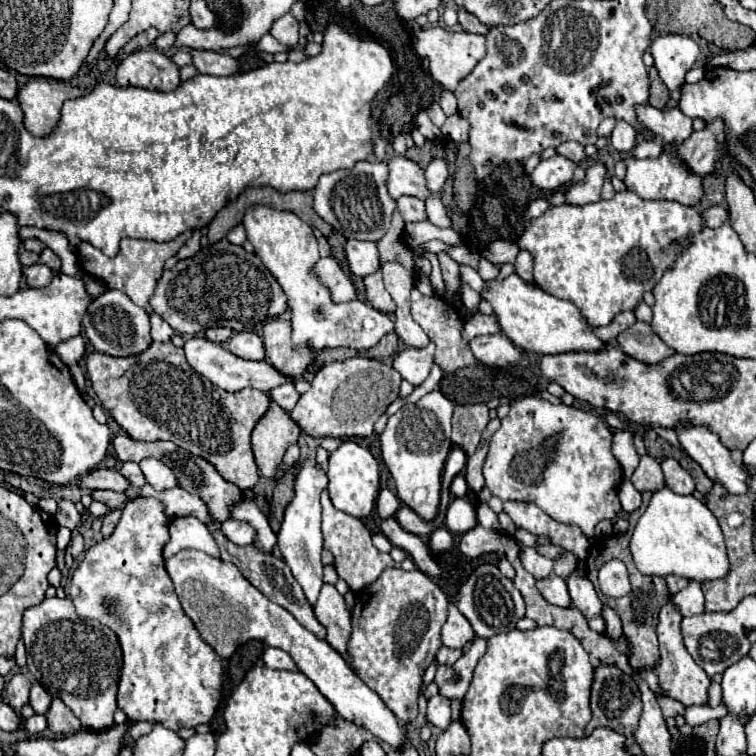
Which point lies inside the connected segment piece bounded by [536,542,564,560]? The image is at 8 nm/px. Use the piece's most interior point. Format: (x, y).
(549, 550)

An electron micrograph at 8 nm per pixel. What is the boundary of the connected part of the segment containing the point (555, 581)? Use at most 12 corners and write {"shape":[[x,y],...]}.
{"shape":[[552,574],[536,580],[540,594],[558,606],[570,606],[566,580]]}

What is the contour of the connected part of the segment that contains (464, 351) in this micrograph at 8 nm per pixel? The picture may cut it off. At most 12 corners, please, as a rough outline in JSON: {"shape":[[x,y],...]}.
{"shape":[[412,290],[412,318],[436,342],[444,372],[476,364],[462,318],[436,296]]}

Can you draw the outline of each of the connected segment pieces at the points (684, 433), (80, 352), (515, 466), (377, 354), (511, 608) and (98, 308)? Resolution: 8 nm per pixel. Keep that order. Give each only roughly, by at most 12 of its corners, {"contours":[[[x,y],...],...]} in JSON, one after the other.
{"contours":[[[678,426],[680,446],[730,494],[746,492],[746,468],[706,426]],[[82,336],[56,346],[56,354],[66,366],[82,360],[86,344]],[[538,396],[490,440],[486,488],[594,536],[620,512],[608,424]],[[388,332],[370,358],[390,358],[398,350],[398,336]],[[482,564],[458,590],[456,606],[476,636],[514,630],[520,590]],[[120,290],[90,302],[82,326],[108,356],[152,344],[148,312]]]}

